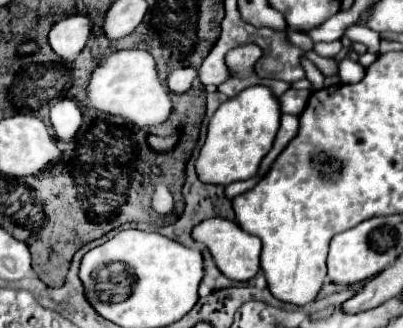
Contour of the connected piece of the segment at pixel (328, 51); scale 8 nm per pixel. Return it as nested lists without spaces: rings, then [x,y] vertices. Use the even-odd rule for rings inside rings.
[[[319,42],[315,44],[315,52],[323,58],[333,58],[341,50],[341,42]]]

